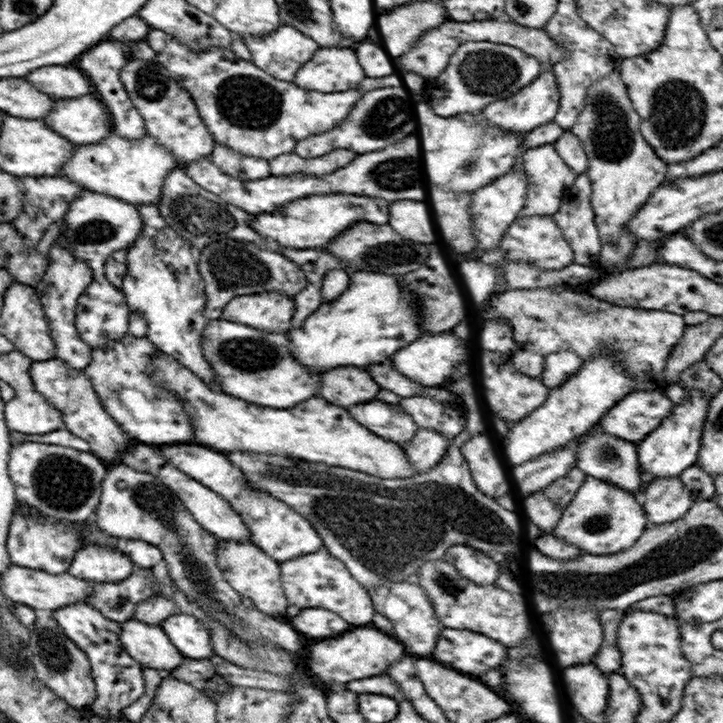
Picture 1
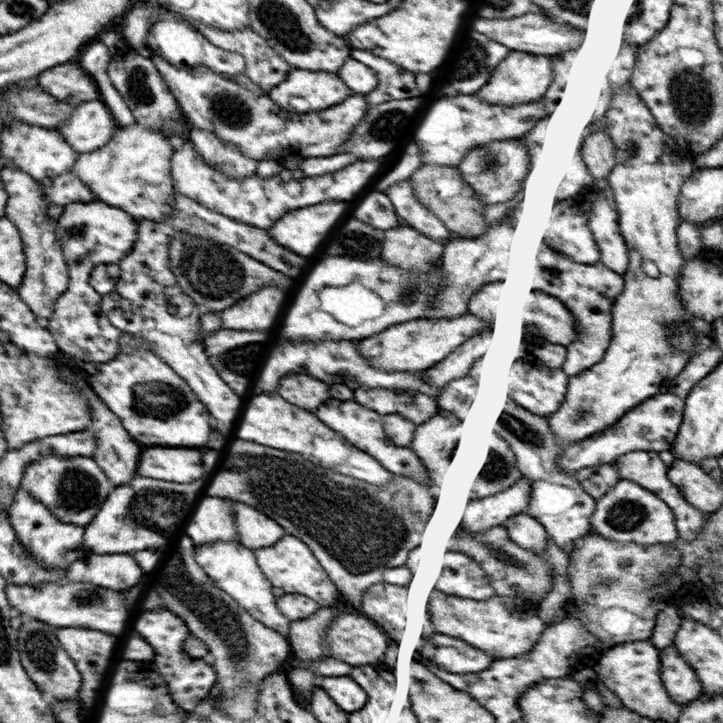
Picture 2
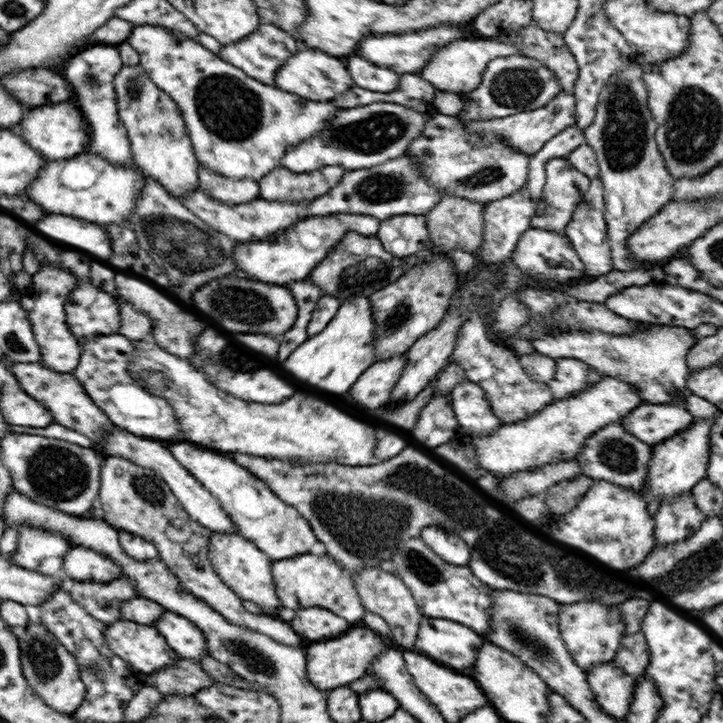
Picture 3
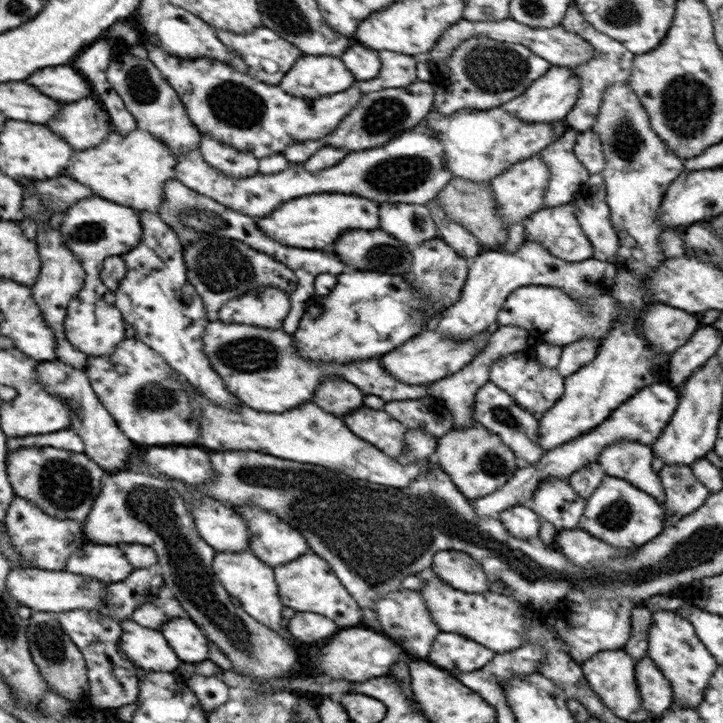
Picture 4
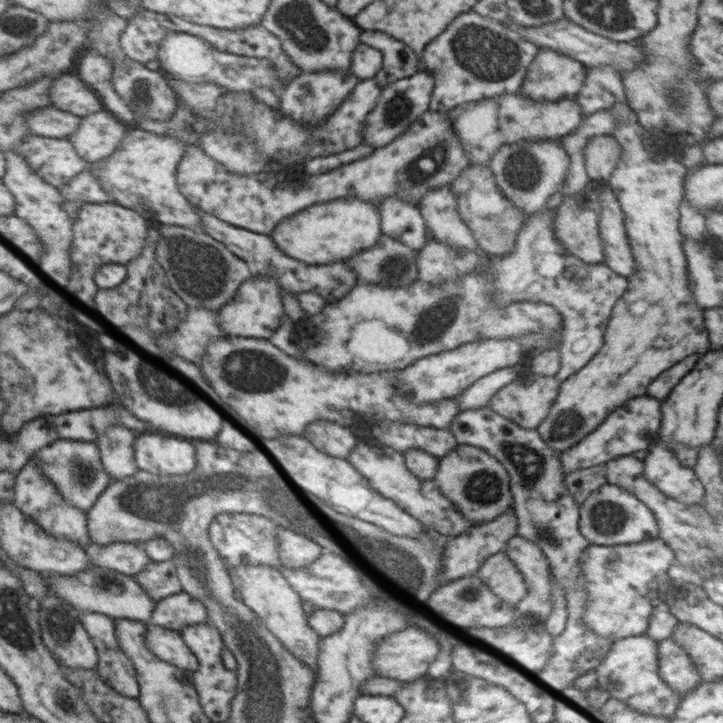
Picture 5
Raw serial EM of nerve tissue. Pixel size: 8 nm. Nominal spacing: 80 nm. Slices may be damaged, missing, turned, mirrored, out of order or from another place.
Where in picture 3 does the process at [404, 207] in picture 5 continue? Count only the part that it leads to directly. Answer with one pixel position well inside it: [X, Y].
[404, 236]

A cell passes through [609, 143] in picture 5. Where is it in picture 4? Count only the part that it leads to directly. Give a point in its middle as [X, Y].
[589, 149]

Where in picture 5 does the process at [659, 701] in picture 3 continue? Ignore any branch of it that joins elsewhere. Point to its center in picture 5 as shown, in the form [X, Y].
[676, 665]

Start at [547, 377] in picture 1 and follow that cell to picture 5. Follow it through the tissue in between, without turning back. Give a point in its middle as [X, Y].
[588, 295]

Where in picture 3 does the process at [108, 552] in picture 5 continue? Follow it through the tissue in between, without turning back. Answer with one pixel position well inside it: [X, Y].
[83, 564]

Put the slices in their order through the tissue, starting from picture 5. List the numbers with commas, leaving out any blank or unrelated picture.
5, 2, 4, 1, 3

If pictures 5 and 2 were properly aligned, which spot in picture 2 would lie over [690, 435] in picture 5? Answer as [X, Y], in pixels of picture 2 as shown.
[715, 436]

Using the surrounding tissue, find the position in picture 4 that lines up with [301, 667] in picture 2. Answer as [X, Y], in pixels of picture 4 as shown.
[314, 688]

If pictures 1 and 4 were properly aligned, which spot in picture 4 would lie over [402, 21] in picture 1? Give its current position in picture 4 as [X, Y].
[413, 18]

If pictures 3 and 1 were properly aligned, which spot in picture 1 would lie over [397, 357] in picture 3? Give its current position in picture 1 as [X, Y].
[434, 343]

